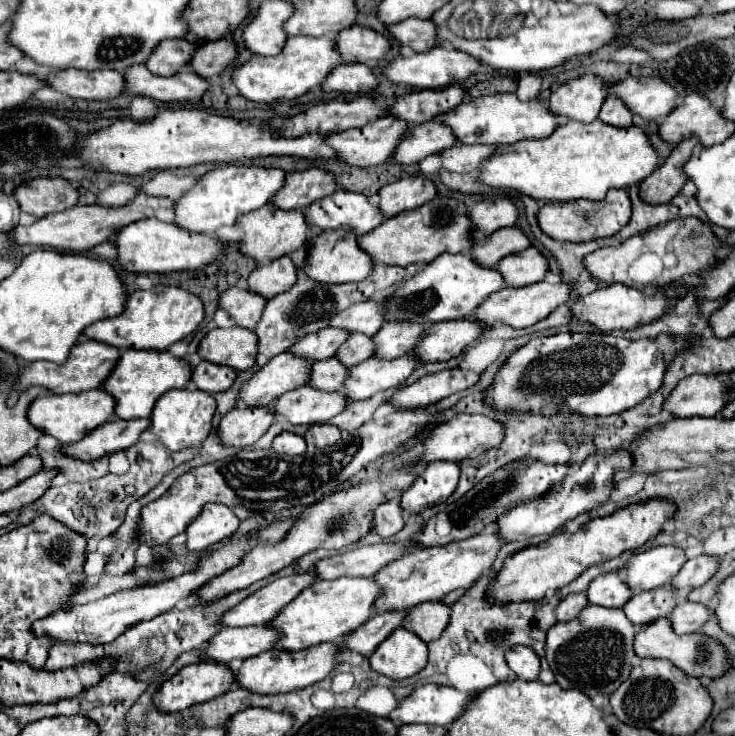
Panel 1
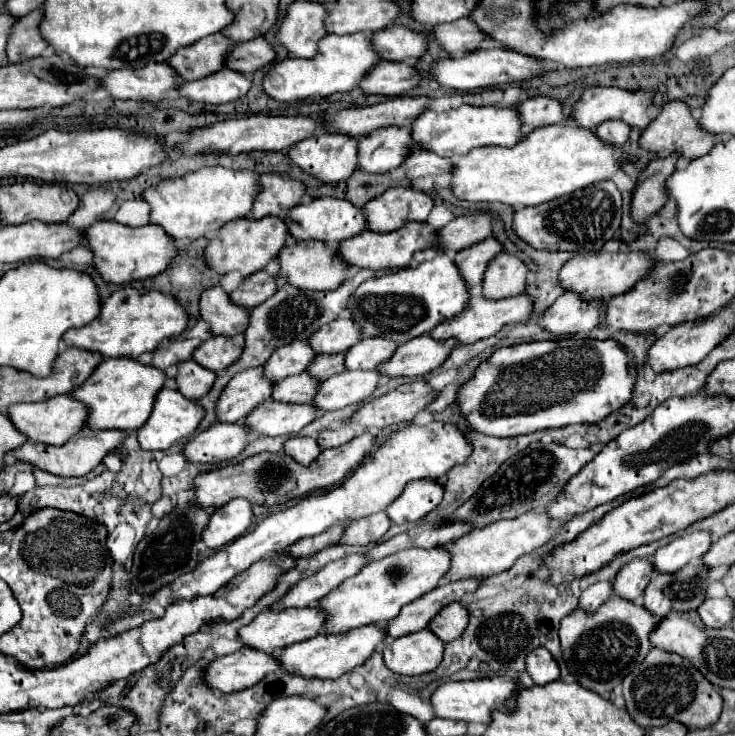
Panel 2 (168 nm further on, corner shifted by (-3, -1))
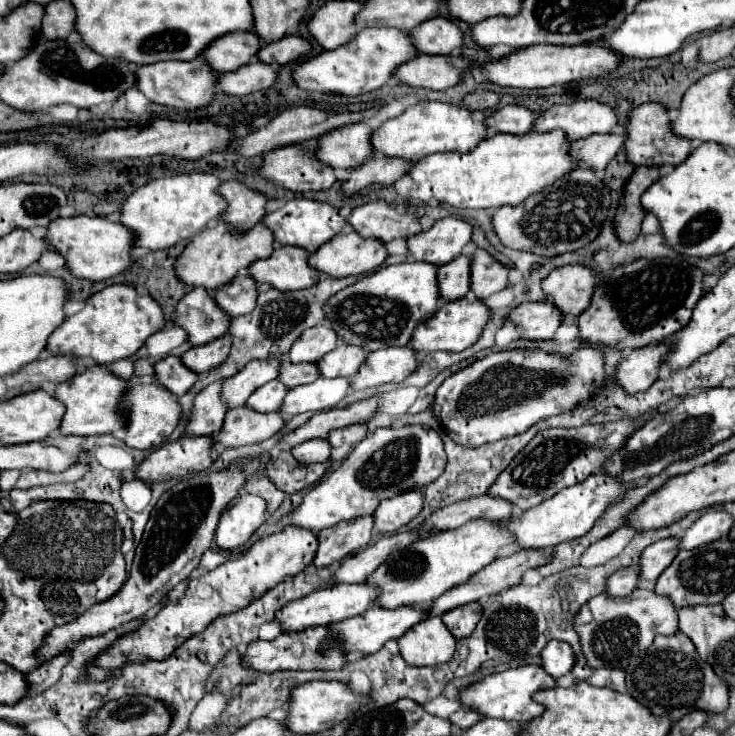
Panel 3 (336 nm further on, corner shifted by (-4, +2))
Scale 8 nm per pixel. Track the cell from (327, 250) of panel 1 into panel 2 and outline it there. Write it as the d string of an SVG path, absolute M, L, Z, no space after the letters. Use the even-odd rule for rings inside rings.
M320 241L296 243L294 247L284 247L280 251L280 273L288 277L288 283L300 289L322 289L322 291L336 289L340 281L348 279L350 269L352 269L344 265L344 259L338 259L336 255L338 255L338 249L332 249Z

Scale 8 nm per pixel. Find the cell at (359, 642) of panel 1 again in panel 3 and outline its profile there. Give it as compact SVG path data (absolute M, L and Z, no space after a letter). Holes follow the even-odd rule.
M529 548L529 550L519 550L519 552L515 552L515 554L509 554L509 556L501 556L501 558L497 558L495 562L491 562L489 566L485 566L481 572L473 574L465 584L453 588L453 590L445 592L445 596L439 596L437 600L433 600L431 610L429 610L429 616L443 614L443 612L447 612L447 610L451 610L451 608L461 606L461 604L477 602L477 600L495 596L497 592L503 592L503 590L509 588L509 586L517 586L527 570L531 570L531 568L541 568L541 566L549 564L551 560L553 560L553 550L551 550L551 548L549 548L549 550L533 550L533 548Z

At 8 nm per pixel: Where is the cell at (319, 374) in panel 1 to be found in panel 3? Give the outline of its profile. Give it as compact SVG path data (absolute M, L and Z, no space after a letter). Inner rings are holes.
M271 380L269 384L263 384L249 396L247 408L255 412L275 412L281 406L281 400L287 392L289 390L279 380Z

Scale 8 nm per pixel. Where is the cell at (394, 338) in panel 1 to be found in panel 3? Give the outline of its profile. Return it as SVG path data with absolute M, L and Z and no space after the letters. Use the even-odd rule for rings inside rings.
M339 344L329 356L323 356L317 362L321 378L349 378L357 372L357 368L365 362L365 350L349 344Z

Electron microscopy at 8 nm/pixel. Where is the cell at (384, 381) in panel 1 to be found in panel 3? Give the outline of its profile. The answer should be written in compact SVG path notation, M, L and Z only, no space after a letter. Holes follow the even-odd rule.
M317 378L311 384L297 386L287 392L279 412L285 416L295 416L301 412L321 412L331 410L337 402L347 394L349 380L347 378Z

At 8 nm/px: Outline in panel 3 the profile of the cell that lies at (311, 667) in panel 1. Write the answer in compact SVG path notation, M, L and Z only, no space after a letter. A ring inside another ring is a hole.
M371 606L361 616L353 616L349 620L331 624L331 630L333 630L335 638L341 638L345 642L347 654L351 654L355 650L361 650L363 654L375 654L377 650L383 648L383 644L387 640L401 638L409 628L413 628L413 624L419 624L427 616L429 616L429 608L405 608L405 606L401 606L401 608L389 610L389 608L381 608L381 606Z

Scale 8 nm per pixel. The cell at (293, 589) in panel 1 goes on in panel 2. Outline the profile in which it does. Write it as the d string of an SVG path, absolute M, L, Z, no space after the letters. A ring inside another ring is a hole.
M348 555L340 561L332 561L322 567L316 575L308 579L300 579L294 583L280 601L270 605L270 611L284 611L284 607L310 607L316 605L324 595L336 589L344 579L356 575L364 565L368 565L368 557L364 555Z

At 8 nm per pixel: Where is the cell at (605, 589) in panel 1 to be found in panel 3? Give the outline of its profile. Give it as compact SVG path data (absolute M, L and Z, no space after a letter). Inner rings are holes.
M665 538L647 546L641 556L641 578L657 580L679 552L679 538Z

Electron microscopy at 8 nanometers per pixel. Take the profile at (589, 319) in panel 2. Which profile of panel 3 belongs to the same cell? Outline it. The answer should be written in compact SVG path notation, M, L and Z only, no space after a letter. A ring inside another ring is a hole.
M523 302L509 312L505 318L513 326L521 328L525 340L547 340L561 324L561 312L553 302Z

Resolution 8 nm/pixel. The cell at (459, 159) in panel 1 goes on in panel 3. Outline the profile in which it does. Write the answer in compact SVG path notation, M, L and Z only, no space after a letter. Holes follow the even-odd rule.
M375 154L365 164L353 168L347 178L341 178L341 190L345 196L351 198L371 184L393 184L407 174L409 166L411 162L403 158L387 158Z

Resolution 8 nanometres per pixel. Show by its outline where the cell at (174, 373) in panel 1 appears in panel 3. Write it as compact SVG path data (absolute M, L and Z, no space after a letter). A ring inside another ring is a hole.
M91 366L83 374L75 374L71 380L63 382L55 390L55 398L65 404L65 414L59 426L61 434L73 434L73 436L99 436L99 434L113 434L119 428L125 428L125 418L117 410L119 400L123 398L123 392L127 388L127 382L119 376L113 376L105 366Z

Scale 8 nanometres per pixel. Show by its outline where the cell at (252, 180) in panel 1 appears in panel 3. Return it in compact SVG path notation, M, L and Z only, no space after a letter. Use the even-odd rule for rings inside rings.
M177 174L153 180L127 196L121 206L119 222L133 232L133 248L165 250L179 240L191 240L211 220L217 220L227 202L215 192L221 182L213 174Z

